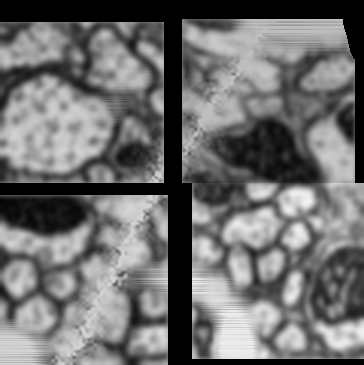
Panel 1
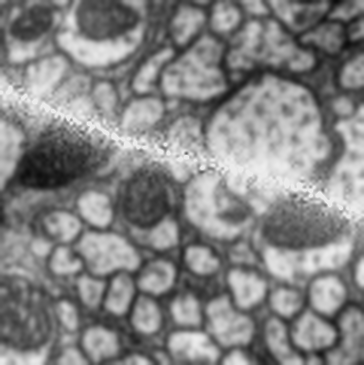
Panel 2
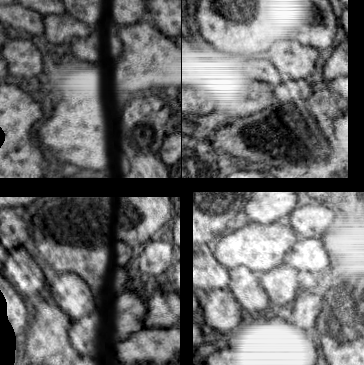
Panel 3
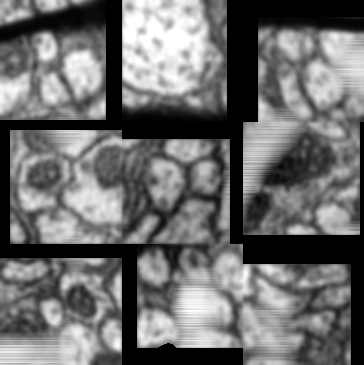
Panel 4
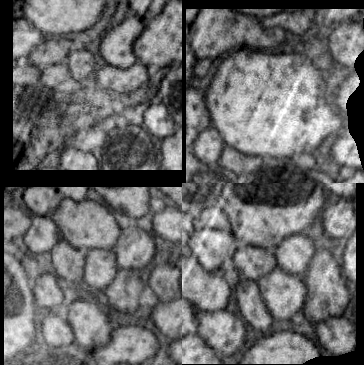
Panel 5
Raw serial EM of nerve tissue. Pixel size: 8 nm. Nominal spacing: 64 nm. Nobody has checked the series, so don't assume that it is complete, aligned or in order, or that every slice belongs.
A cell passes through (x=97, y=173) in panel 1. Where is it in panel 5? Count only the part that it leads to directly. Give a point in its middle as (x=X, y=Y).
(x=209, y=146)

